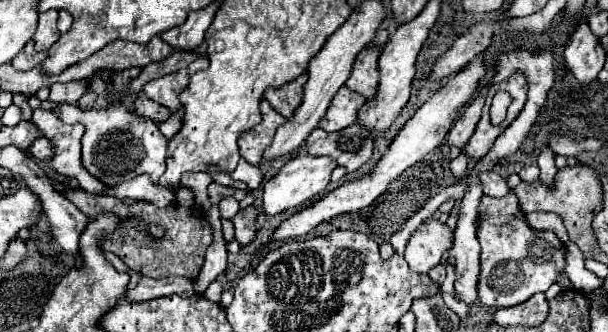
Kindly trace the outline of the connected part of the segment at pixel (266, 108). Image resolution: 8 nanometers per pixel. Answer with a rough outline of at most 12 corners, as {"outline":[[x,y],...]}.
{"outline":[[267,101],[263,121],[239,139],[241,157],[255,167],[287,121]]}

